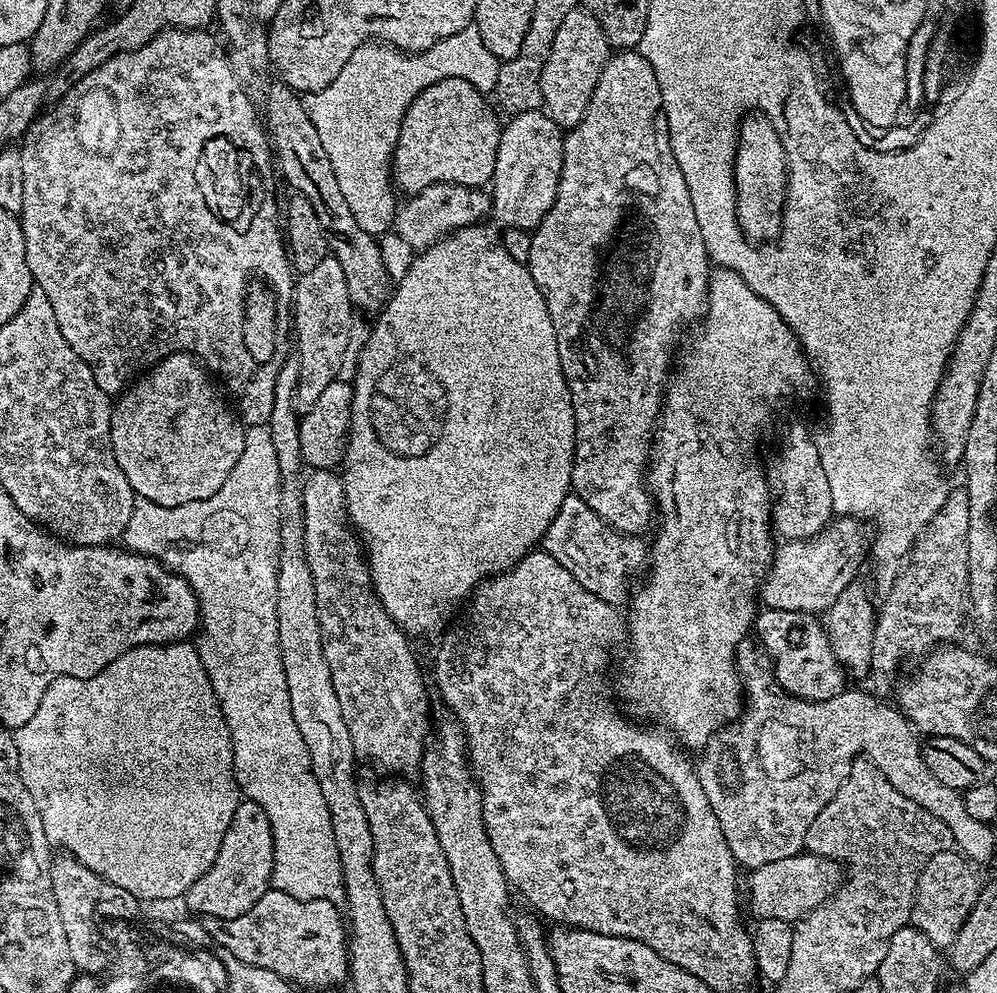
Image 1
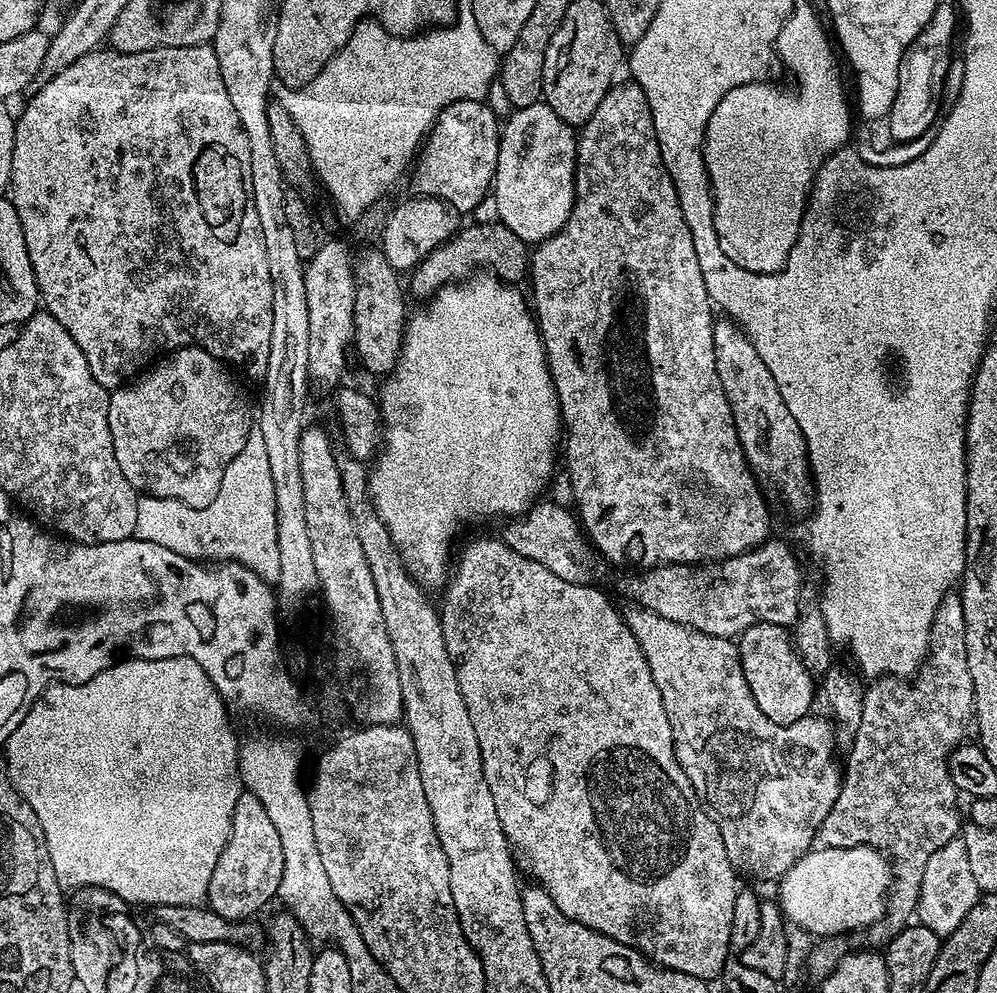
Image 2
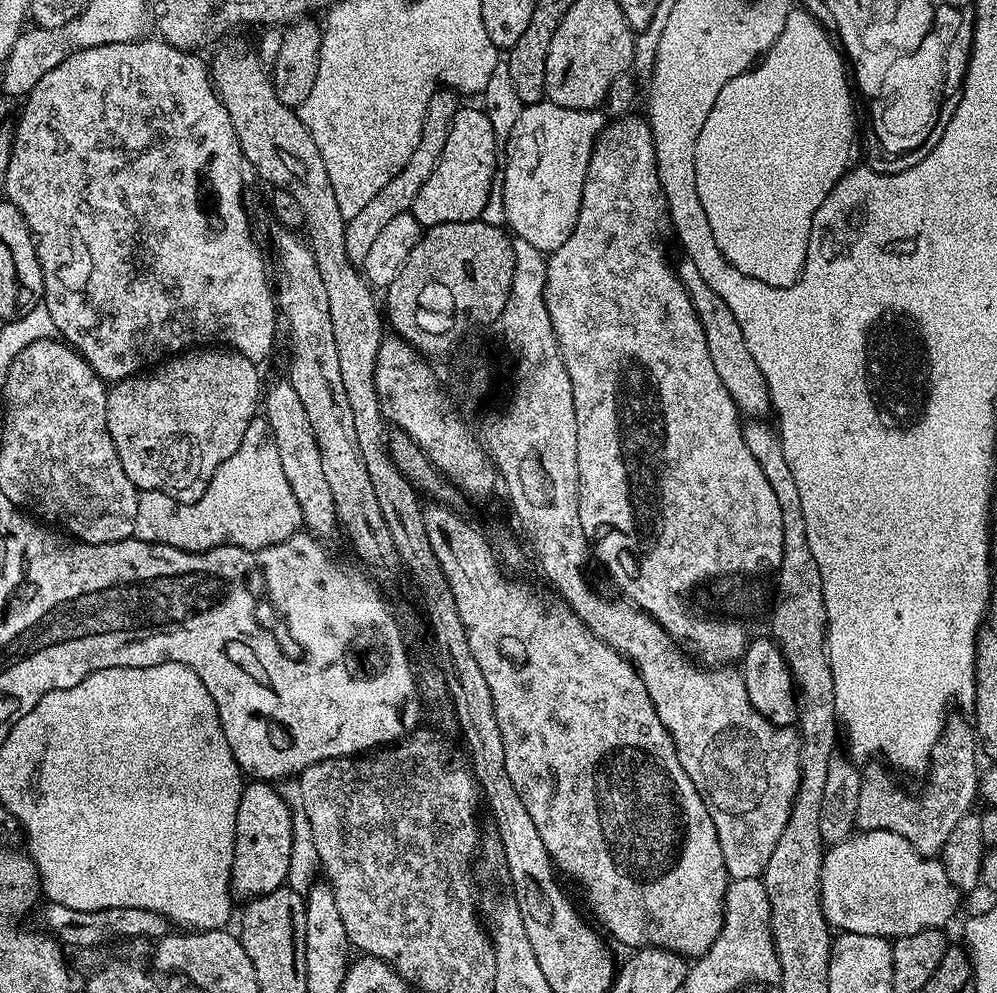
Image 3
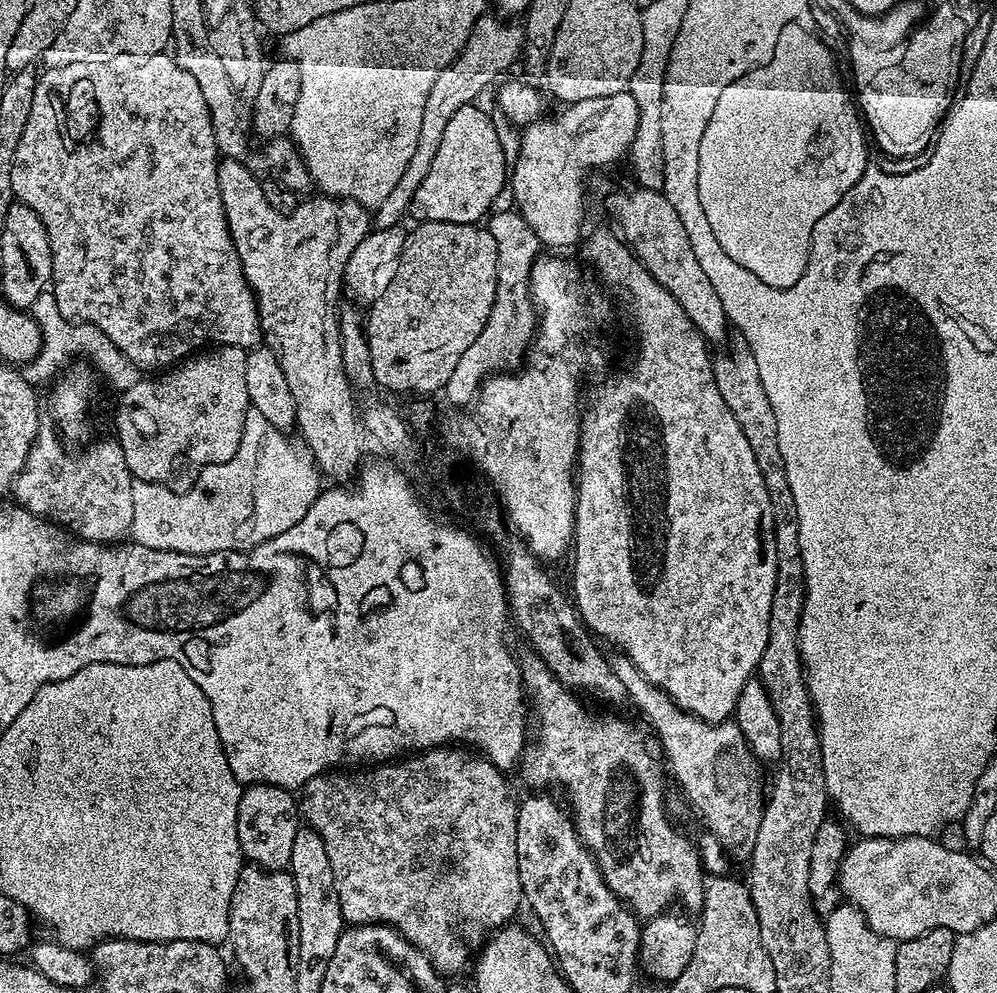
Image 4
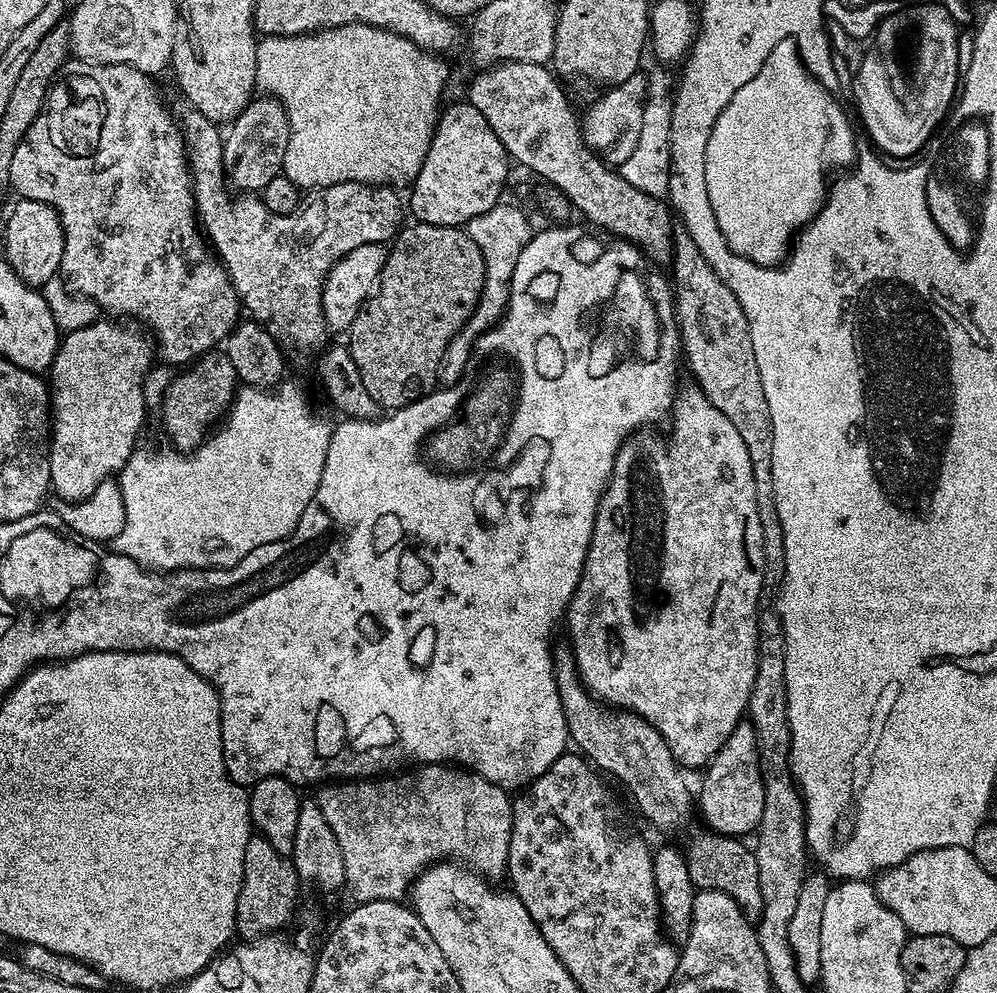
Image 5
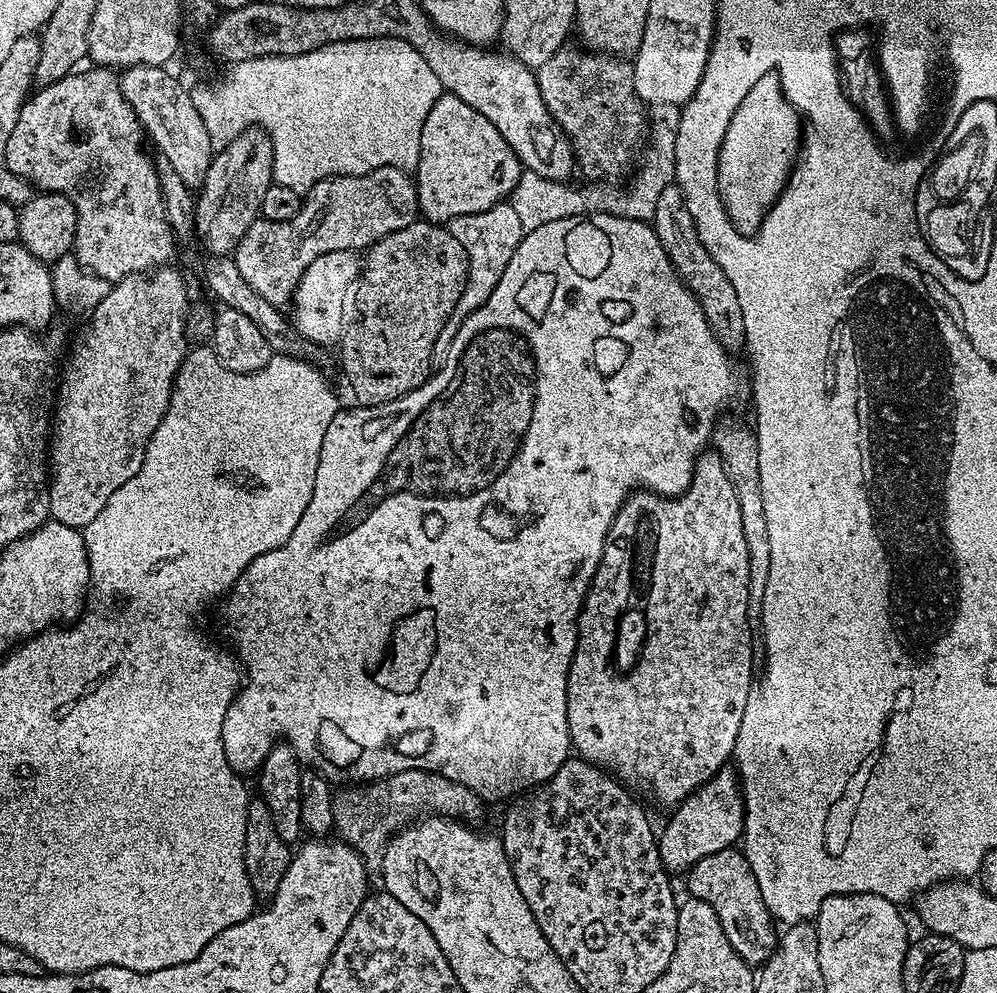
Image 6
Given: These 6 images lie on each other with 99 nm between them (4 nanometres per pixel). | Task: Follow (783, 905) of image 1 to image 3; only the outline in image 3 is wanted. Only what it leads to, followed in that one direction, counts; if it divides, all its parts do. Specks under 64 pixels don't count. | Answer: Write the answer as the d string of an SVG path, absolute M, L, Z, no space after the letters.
M860 830L824 853L820 867L820 909L829 925L840 932L899 938L927 928L943 929L956 916L962 893L955 888L939 859L924 856L902 834L890 830Z

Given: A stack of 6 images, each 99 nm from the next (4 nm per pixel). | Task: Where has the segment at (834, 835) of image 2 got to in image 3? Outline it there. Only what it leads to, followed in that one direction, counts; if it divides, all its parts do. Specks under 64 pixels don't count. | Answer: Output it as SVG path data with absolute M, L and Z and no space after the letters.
M945 719L944 731L932 747L932 759L926 773L928 781L924 784L921 796L911 796L896 788L895 782L888 777L887 767L879 768L878 765L869 763L869 768L863 769L856 811L857 829L866 832L890 830L894 834L902 834L902 838L906 838L921 854L929 858L935 857L943 849L946 838L950 838L950 830L958 826L958 818L965 816L975 805L972 803L977 803L978 800L976 729L969 721L967 724L964 720L952 719Z

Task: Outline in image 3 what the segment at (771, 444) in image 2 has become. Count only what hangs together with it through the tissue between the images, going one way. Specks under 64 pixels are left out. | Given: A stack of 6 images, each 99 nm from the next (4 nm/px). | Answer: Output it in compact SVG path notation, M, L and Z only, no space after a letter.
M687 258L681 259L681 264L677 263L675 270L682 286L690 294L690 302L694 302L698 320L702 322L702 334L706 334L706 350L710 350L710 362L714 362L714 371L718 373L718 378L722 378L722 386L726 386L741 417L764 418L764 415L769 415L768 383L766 378L762 378L758 362L754 362L750 349L746 347L742 326L738 326L730 306L722 302L722 297L715 290L706 286L706 281L702 279L702 273L694 266L694 262Z

